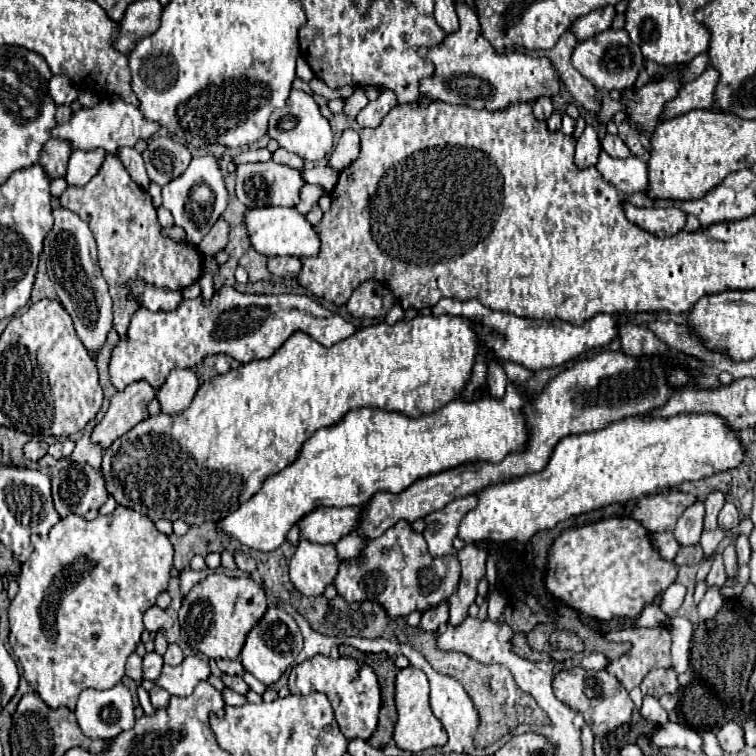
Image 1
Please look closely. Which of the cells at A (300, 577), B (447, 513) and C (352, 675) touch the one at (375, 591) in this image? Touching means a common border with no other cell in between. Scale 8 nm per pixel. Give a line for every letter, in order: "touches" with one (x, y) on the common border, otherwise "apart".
A: touches (336, 572)
B: touches (428, 548)
C: apart

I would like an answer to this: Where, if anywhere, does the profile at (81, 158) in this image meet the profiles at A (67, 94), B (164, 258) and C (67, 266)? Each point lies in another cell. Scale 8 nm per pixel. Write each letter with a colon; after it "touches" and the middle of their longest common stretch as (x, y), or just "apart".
A: apart
B: touches (91, 177)
C: apart

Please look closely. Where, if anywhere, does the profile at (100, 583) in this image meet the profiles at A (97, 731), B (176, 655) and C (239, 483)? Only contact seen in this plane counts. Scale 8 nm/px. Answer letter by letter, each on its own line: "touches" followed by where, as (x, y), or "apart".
A: touches (95, 688)
B: apart
C: touches (137, 511)

